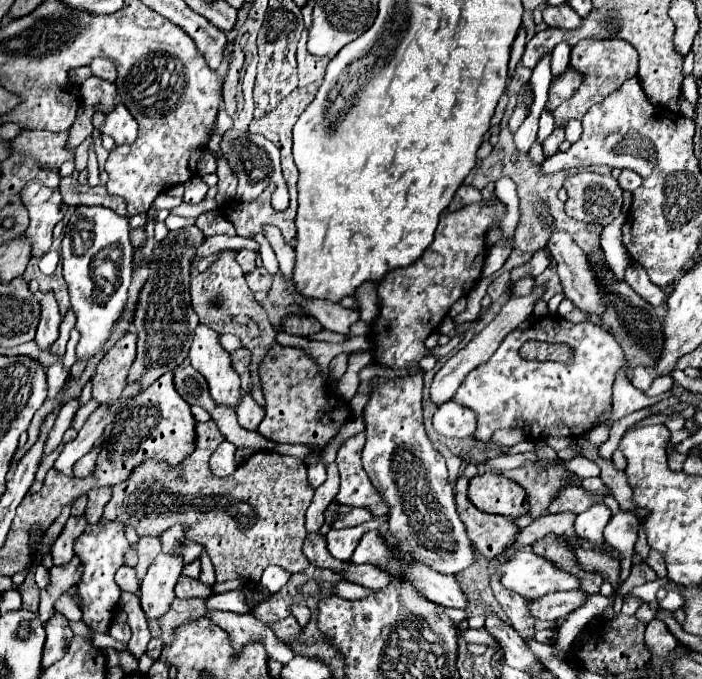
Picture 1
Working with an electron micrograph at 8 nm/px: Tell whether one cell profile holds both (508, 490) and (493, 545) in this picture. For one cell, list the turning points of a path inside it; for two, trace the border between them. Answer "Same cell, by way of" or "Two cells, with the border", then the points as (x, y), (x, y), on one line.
Two cells, with the border (469, 480), (468, 496), (477, 509), (485, 513), (499, 514), (508, 518), (508, 520), (512, 520)

